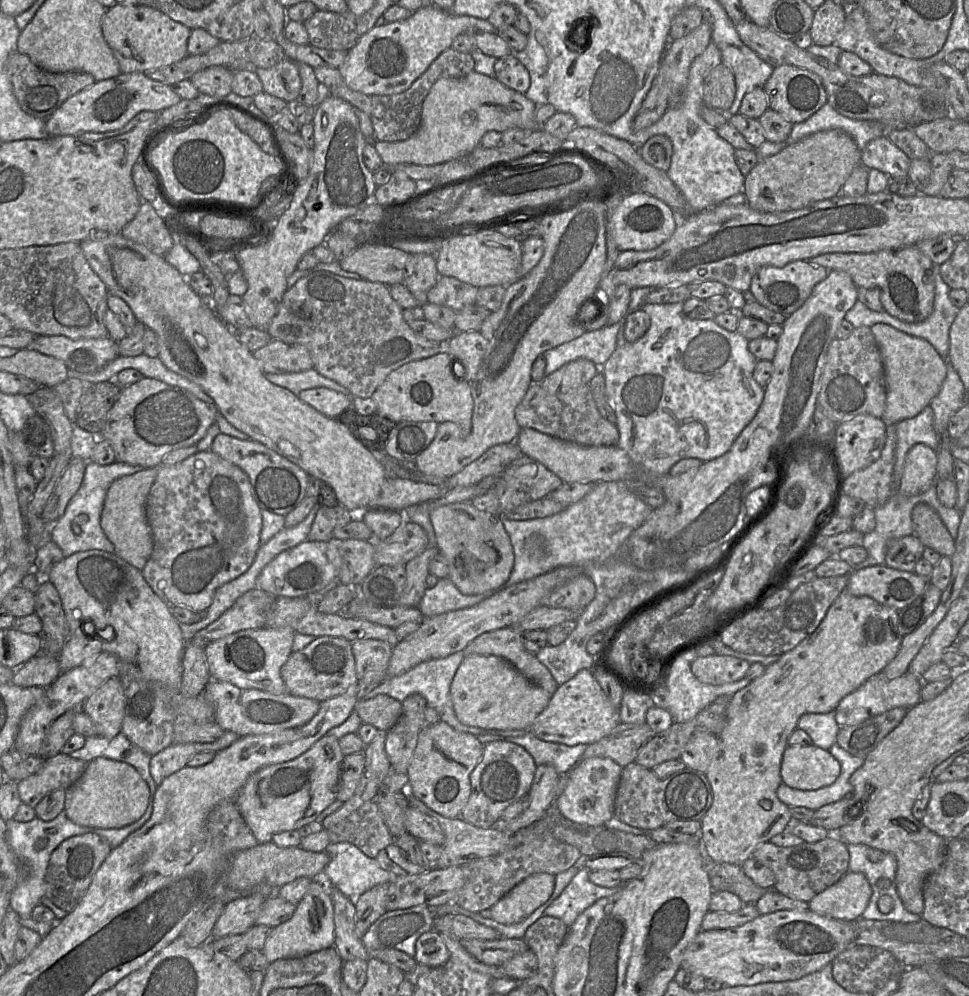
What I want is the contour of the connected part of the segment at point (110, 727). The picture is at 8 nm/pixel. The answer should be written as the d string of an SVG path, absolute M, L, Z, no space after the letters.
M112 677L97 688L80 709L96 724L99 735L113 738L121 732L126 682Z

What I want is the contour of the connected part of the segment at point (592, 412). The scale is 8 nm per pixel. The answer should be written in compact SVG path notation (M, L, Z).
M532 380L525 397L516 407L515 418L521 429L532 428L567 442L582 446L618 446L620 434L617 425L601 415L588 385L582 385L567 393L550 394L541 386L541 382Z

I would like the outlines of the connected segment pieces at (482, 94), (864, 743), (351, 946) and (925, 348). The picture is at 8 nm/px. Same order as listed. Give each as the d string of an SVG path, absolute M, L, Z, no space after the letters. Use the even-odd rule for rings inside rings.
M475 71L460 78L439 78L431 87L422 105L422 118L419 129L406 140L396 142L376 141L374 147L383 165L395 168L399 164L437 165L462 157L480 145L481 138L488 131L503 133L510 128L521 128L526 132L540 128L535 120L537 106L524 94L504 86L496 78L490 78Z
M895 707L859 724L840 727L836 744L849 754L864 759L899 725L907 711L905 707Z
M329 886L329 893L334 910L334 947L343 960L343 964L353 959L368 961L370 953L356 934L355 899L348 898L333 886Z
M883 323L875 324L870 329L879 347L884 367L886 407L881 419L885 425L896 425L918 415L938 394L946 377L947 361L925 339Z

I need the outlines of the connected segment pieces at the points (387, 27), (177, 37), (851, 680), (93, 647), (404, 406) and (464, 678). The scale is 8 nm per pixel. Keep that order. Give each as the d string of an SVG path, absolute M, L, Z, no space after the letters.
M433 4L424 5L405 20L385 22L360 36L338 69L352 90L369 96L401 93L426 71L440 53L451 47L457 35L478 31L498 33L488 20L458 16Z
M117 4L102 18L102 34L119 62L122 74L156 70L180 61L188 54L191 29L161 11L144 5Z
M845 588L830 606L824 619L811 635L801 641L792 650L782 654L778 661L766 667L766 670L762 676L751 681L749 685L731 696L726 711L726 724L718 736L720 742L720 754L710 764L705 773L712 790L712 804L706 814L700 820L701 829L699 835L706 857L719 863L724 862L741 865L744 861L752 857L754 850L760 844L769 842L770 839L775 835L782 833L785 830L789 830L790 826L793 824L793 821L798 821L792 818L790 814L790 807L781 802L776 794L777 788L782 784L780 769L783 753L788 746L788 738L797 728L798 720L801 716L807 713L825 714L828 712L834 712L842 698L856 690L871 676L883 671L886 665L898 653L903 638L897 630L897 613L897 610L883 606L871 597L854 596Z
M80 629L71 633L57 657L61 673L92 660L103 652L102 649L102 643L96 637L87 637Z
M443 348L441 352L429 358L411 361L393 370L388 374L384 382L376 389L374 394L371 396L371 398L375 401L377 405L376 413L396 423L405 422L405 421L435 421L438 424L443 422L454 422L459 426L461 436L463 438L466 438L467 436L470 435L472 431L472 414L473 414L473 407L474 407L474 400L472 397L472 384L471 382L465 380L463 378L464 376L459 375L461 373L460 371L464 371L464 370L457 370L456 366L459 363L457 363L456 361L454 365L454 361L455 360L453 359L453 357L446 351L445 348Z
M494 655L465 656L450 686L450 698L457 719L463 724L485 729L529 729L547 706L551 695L508 661Z

